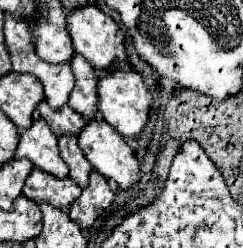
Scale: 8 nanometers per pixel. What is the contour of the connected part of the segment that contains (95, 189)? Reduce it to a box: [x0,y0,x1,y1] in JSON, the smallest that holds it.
[69,171,113,229]

